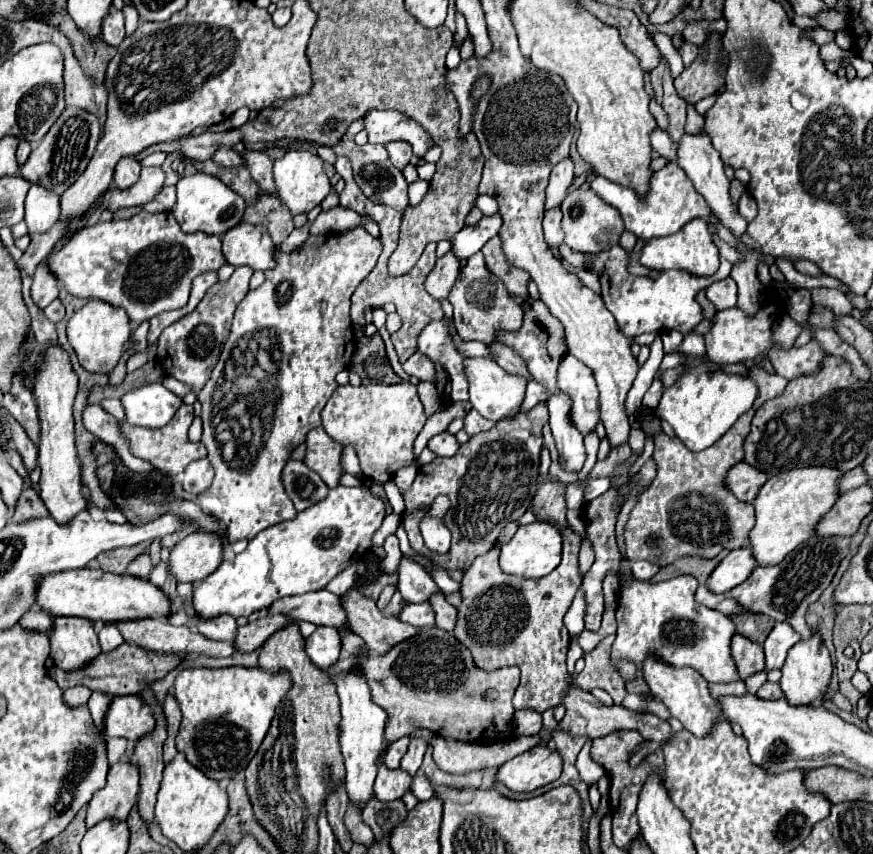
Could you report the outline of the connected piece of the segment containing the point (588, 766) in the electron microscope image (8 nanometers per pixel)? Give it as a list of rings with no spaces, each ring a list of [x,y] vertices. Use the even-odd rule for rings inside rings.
[[[588,739],[582,750],[579,752],[575,766],[579,772],[580,778],[590,787],[597,784],[599,779],[604,775],[605,769],[594,762],[590,756],[592,739]]]

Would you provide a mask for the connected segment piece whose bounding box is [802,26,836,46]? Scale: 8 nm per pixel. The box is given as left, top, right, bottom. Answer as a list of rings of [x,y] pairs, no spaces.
[[[816,26],[816,28],[806,28],[806,30],[802,30],[804,34],[808,34],[808,38],[810,40],[814,40],[814,44],[816,46],[824,46],[824,44],[828,44],[828,42],[834,42],[834,32],[830,32],[830,30],[826,30],[826,28],[820,28],[820,26]]]

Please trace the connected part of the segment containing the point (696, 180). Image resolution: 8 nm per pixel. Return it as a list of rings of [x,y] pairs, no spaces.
[[[700,130],[698,134],[682,134],[680,142],[676,144],[676,164],[692,180],[696,192],[700,192],[704,196],[704,200],[708,202],[708,206],[718,214],[722,226],[730,228],[734,236],[740,236],[742,232],[746,232],[748,222],[734,210],[734,206],[730,202],[730,196],[728,196],[728,178],[724,174],[724,162],[720,158],[720,154],[714,150],[712,140],[710,140],[710,136],[708,136],[706,130]]]

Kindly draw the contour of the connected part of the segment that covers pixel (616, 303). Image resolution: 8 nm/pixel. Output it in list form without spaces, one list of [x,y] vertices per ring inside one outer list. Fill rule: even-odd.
[[[620,244],[598,254],[586,254],[586,270],[598,276],[602,284],[604,304],[614,314],[618,326],[622,328],[622,334],[628,338],[660,330],[680,330],[682,334],[692,334],[696,326],[704,320],[702,306],[696,302],[696,294],[712,282],[726,278],[732,268],[732,264],[722,258],[720,268],[714,276],[694,276],[682,270],[666,270],[658,278],[648,278],[632,276],[628,272],[626,266],[630,262],[630,256],[632,252],[624,250]]]

